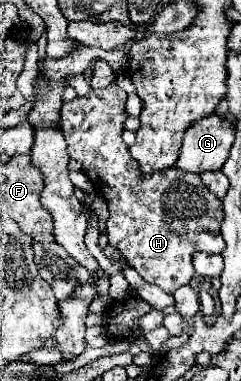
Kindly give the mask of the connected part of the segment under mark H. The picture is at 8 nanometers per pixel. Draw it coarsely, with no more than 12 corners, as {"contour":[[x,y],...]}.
{"contour":[[116,83],[66,101],[60,127],[108,203],[108,241],[146,283],[188,285],[220,254],[202,179],[140,177]]}

